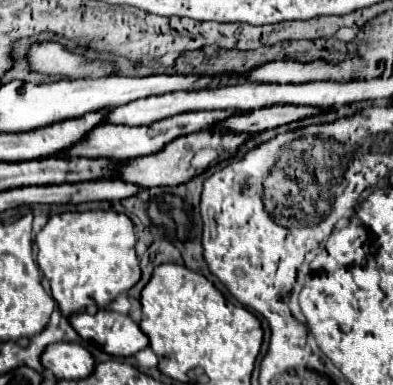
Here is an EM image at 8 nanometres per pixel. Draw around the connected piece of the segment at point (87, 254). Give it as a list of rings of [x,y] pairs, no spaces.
[[[95,210],[95,212],[65,212],[49,218],[47,226],[35,236],[37,242],[37,264],[43,272],[43,276],[51,284],[51,294],[65,318],[71,314],[85,310],[87,306],[97,306],[105,308],[109,302],[113,302],[119,294],[127,292],[137,284],[141,278],[139,270],[139,260],[135,254],[135,232],[133,232],[133,222],[119,212],[105,212],[105,210]]]

